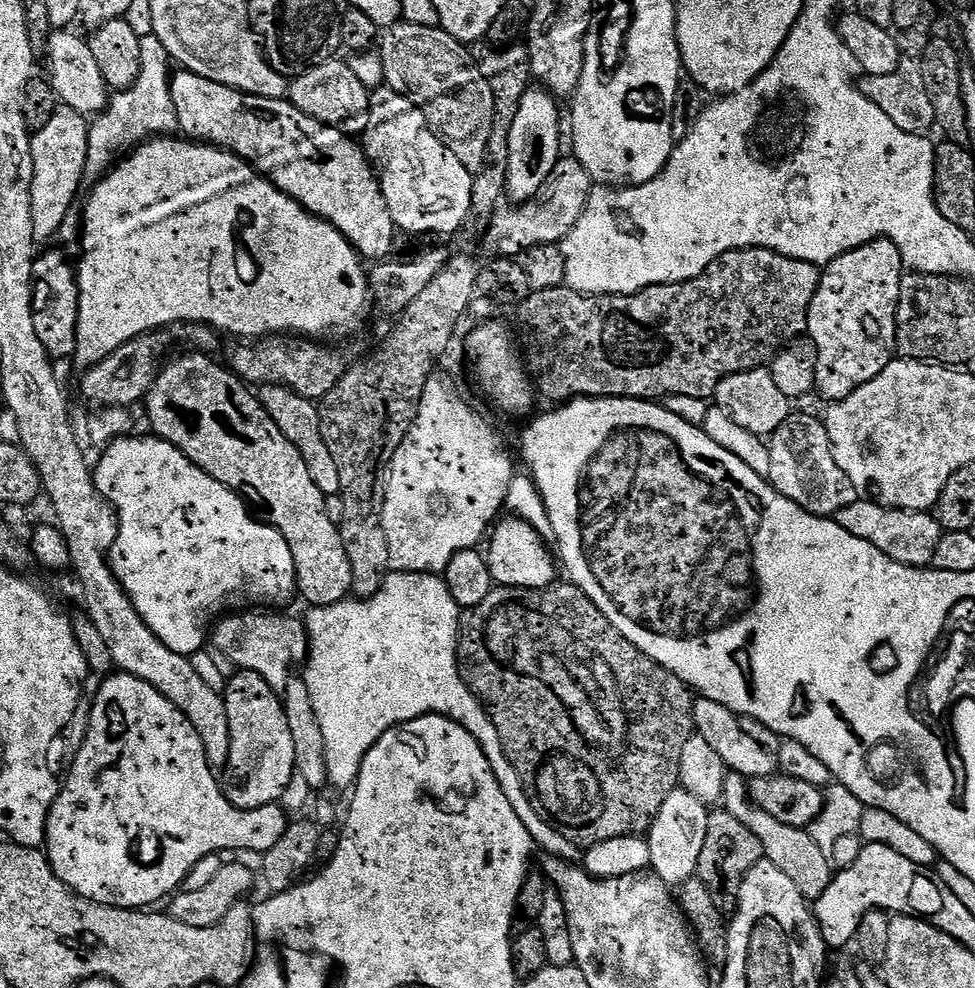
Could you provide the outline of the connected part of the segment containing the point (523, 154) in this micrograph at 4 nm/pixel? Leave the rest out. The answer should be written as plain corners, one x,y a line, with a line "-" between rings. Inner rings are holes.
532,86
522,98
522,102
518,106
518,114
514,114
514,126
510,126
510,134
508,135
506,196
509,201
515,202
517,205
534,200
539,192
544,191
554,166
562,158
562,152
560,152
560,108
556,104
559,104
557,97
553,96
551,92
540,86

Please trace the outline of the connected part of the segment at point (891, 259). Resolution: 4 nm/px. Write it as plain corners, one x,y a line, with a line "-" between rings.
871,240
868,244
863,244
846,254
842,254
837,260
830,261
823,269
820,285
814,294
814,302
810,302
807,335
814,342
814,346
818,346
818,374
816,375
815,391
817,393
821,392
826,398
825,401
835,402
837,400
845,400
847,396
854,394
854,390
858,390
866,382
878,378
878,374
882,374
882,370
886,370
886,366
894,359
894,353
897,351
896,307
900,297
900,282
904,279
905,275
906,265
902,254
898,250
898,246
894,246
894,242
889,240

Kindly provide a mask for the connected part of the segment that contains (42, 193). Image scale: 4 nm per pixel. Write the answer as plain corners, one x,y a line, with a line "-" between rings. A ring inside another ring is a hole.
57,106
54,118
42,126
32,136
32,157
34,158
34,182
30,210
34,218
34,238
37,245
48,246
60,232
60,227
68,220
68,211
80,192
80,184
85,183
86,150
88,149
89,117
78,114
78,110
70,110

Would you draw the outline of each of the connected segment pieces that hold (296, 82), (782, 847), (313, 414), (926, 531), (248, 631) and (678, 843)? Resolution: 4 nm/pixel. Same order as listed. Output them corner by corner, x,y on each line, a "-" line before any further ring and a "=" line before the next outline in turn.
340,58
328,60
322,66
314,66
314,70
306,70
306,74
295,77
290,84
290,103
302,110
302,114
338,130
343,136
363,137
370,122
370,89
358,82
358,74
354,74
348,63
=
729,771
728,777
724,779
722,808
758,838
764,851
763,859
778,866
778,870
782,870
782,874
786,874
786,878
790,878
790,882
798,886
805,900
814,902
827,888
832,887
833,863
829,856
818,850
818,842
814,842
811,831
786,826
786,822
778,822
778,818
766,814
766,810
752,803
752,795
748,793
748,780
736,772
=
284,384
263,385
258,395
261,406
270,414
270,418
274,418
278,430
282,430
285,438
302,454
310,470
310,478
314,478
314,484
318,486
318,490
322,490
325,498
337,495
340,491
338,466
334,463
334,454
330,454
330,446
326,446
326,438
322,438
319,407
=
857,498
846,510
836,513
836,524
842,526
854,538
862,538
862,542
870,542
870,546
878,546
882,554
889,556
894,562
909,564
912,568
927,568
934,558
934,550
942,535
940,523
931,511
915,512
914,510
898,510
876,504
873,500
=
244,610
239,614
225,615
223,619
215,625
210,640
211,643
216,643
217,649
215,648
215,651
219,653
225,661
228,659
230,663
237,664
235,666
237,669
253,672
262,678
266,678
266,682
275,692
283,693
286,685
294,679
295,672
292,671
294,671
296,667
299,669
308,659
308,630
303,619
295,620
292,616
280,615
284,614
276,610
=
681,788
672,791
662,804
662,810
649,828
646,839
651,854
651,871
669,886
683,885
699,871
709,818
709,807

